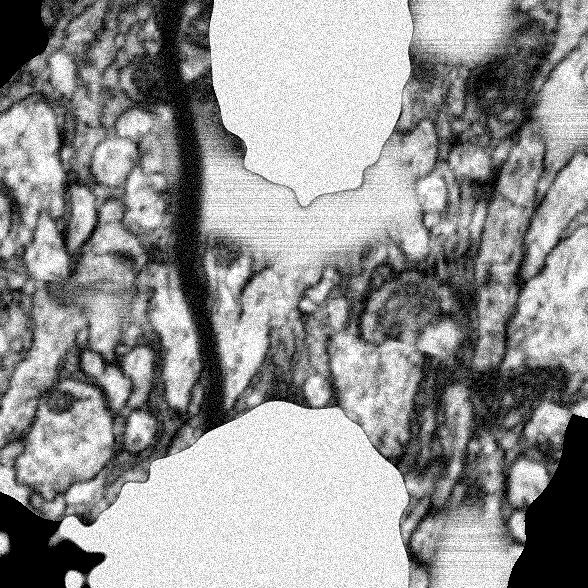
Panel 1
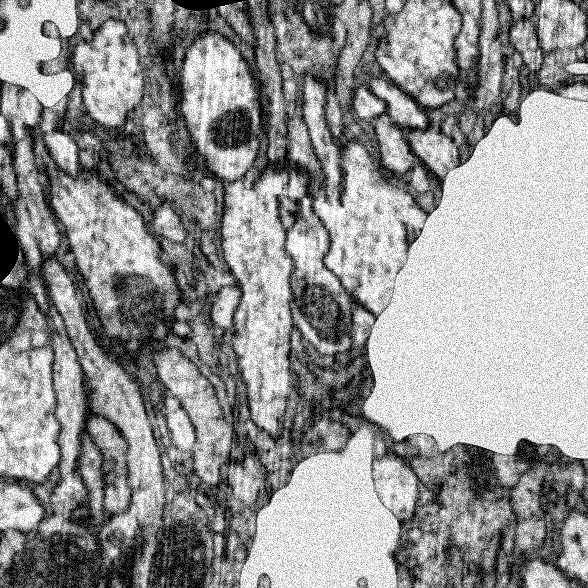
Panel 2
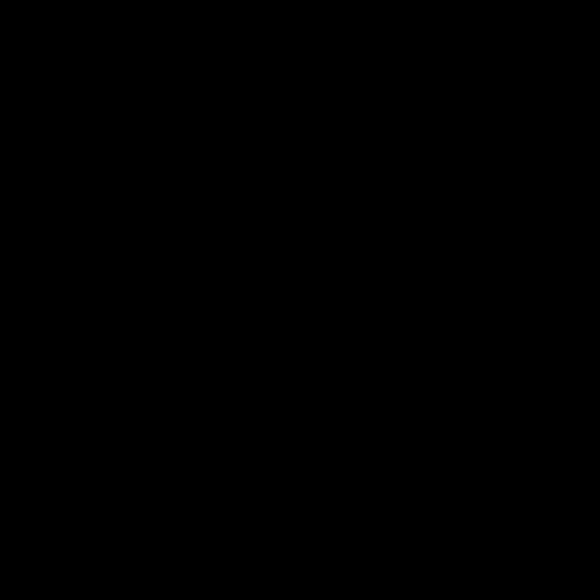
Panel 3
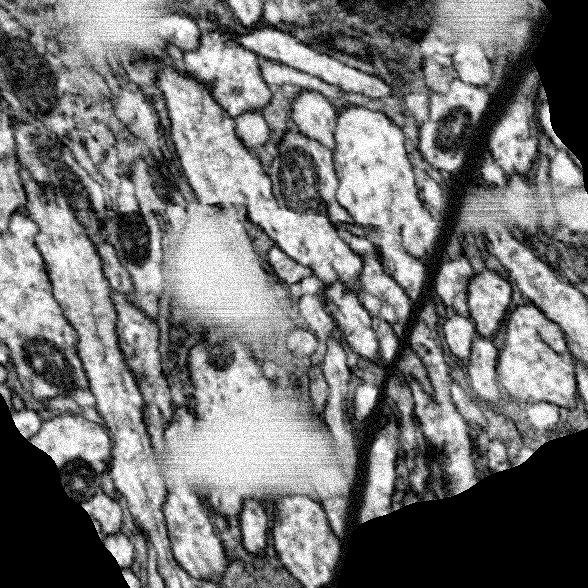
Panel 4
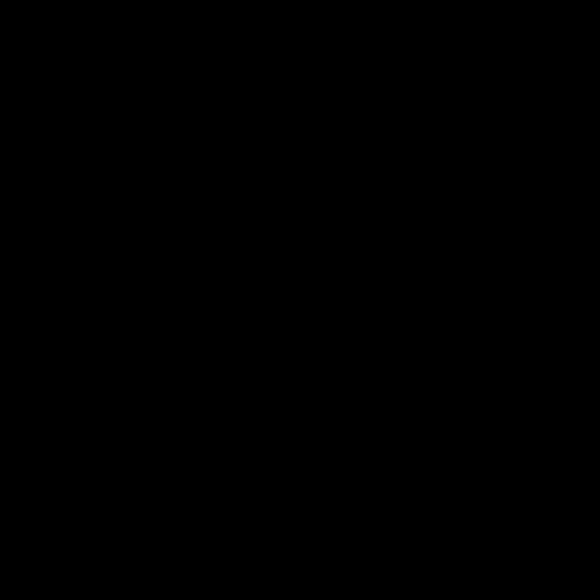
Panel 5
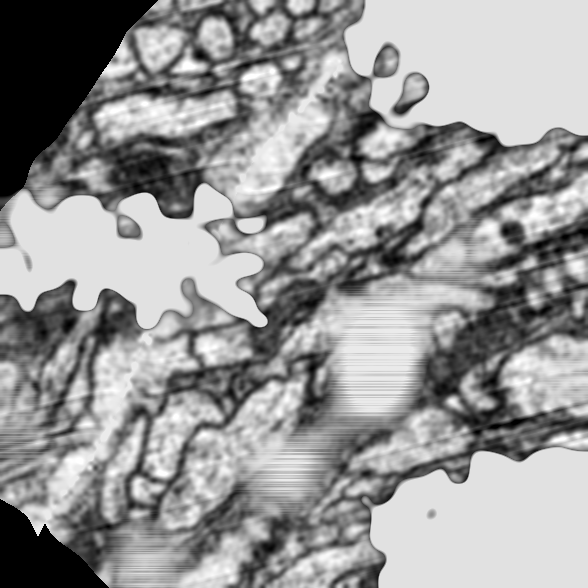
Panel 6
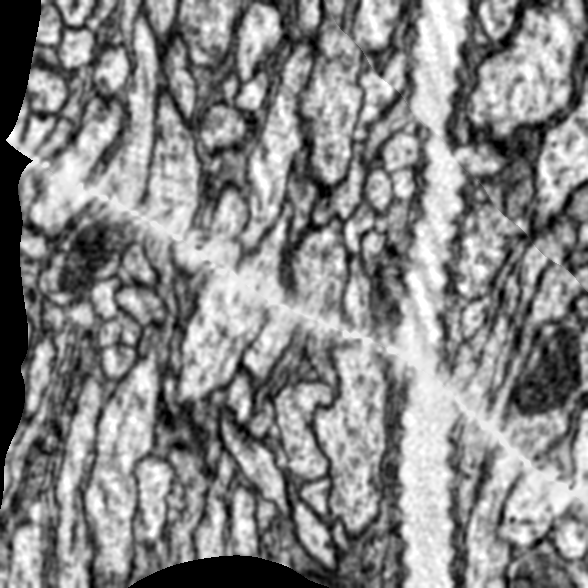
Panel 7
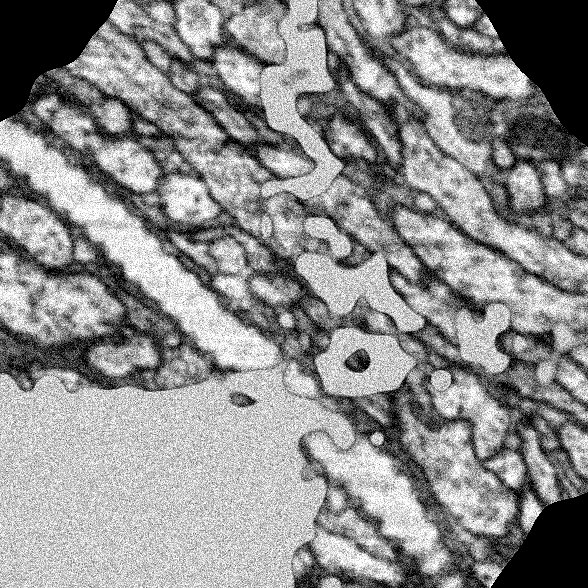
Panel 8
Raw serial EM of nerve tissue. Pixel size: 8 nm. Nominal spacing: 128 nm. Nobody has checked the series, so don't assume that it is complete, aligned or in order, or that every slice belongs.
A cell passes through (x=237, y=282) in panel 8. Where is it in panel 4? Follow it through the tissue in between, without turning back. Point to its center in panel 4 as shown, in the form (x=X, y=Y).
(x=298, y=341)

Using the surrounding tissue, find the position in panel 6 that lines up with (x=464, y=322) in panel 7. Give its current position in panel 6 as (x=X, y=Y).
(x=370, y=480)

